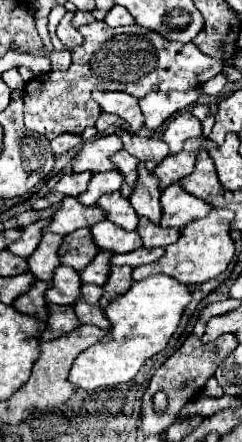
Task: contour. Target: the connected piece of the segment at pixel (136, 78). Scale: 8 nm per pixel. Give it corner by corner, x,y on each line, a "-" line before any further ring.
92,22
80,26
78,32
84,36
84,44
72,50
72,66
64,74
36,76
24,88
26,130
38,132
48,140
64,132
82,134
86,126
94,126
100,114
100,106
90,96
94,90
128,92
136,98
144,98
154,90
190,90
214,78
224,68
216,58
206,58
192,42
166,42
158,36
156,46
156,34
138,24
110,28
106,22

